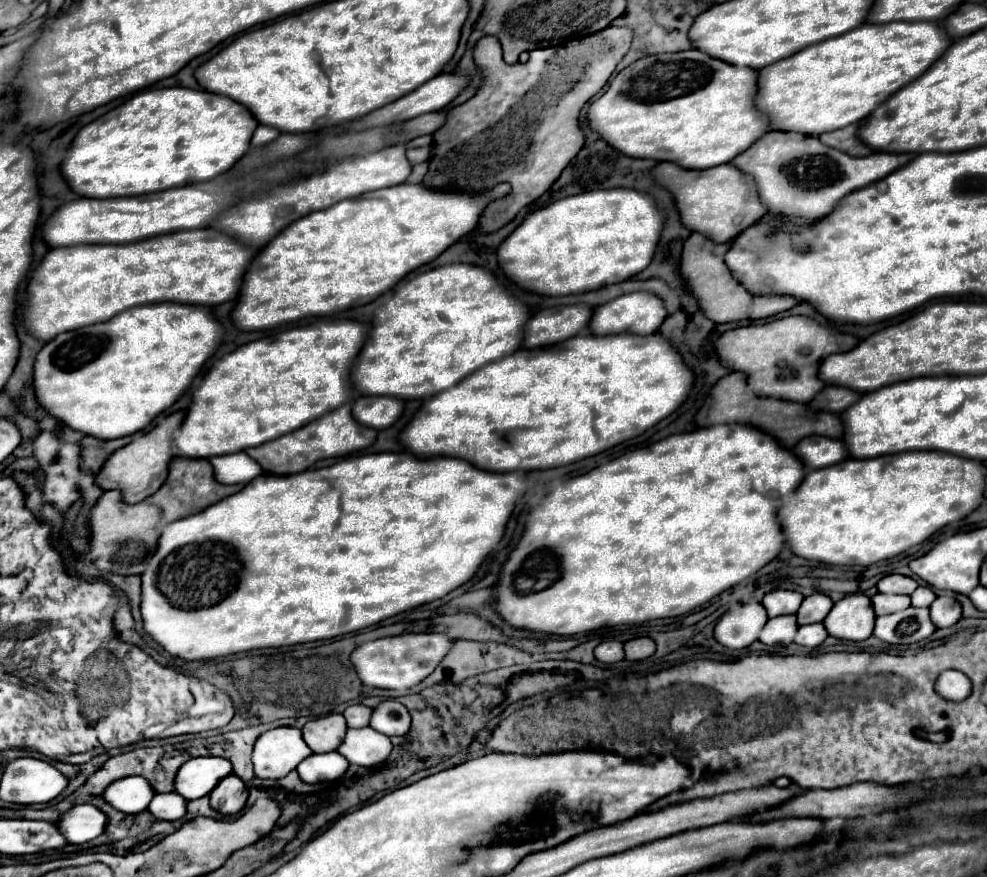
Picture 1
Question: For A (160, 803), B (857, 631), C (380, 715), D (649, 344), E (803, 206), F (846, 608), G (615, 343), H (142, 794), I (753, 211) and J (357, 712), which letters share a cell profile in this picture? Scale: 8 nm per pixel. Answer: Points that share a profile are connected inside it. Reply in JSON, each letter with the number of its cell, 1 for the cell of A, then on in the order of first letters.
{"A":1,"B":2,"C":3,"D":4,"E":5,"F":2,"G":4,"H":6,"I":7,"J":8}

